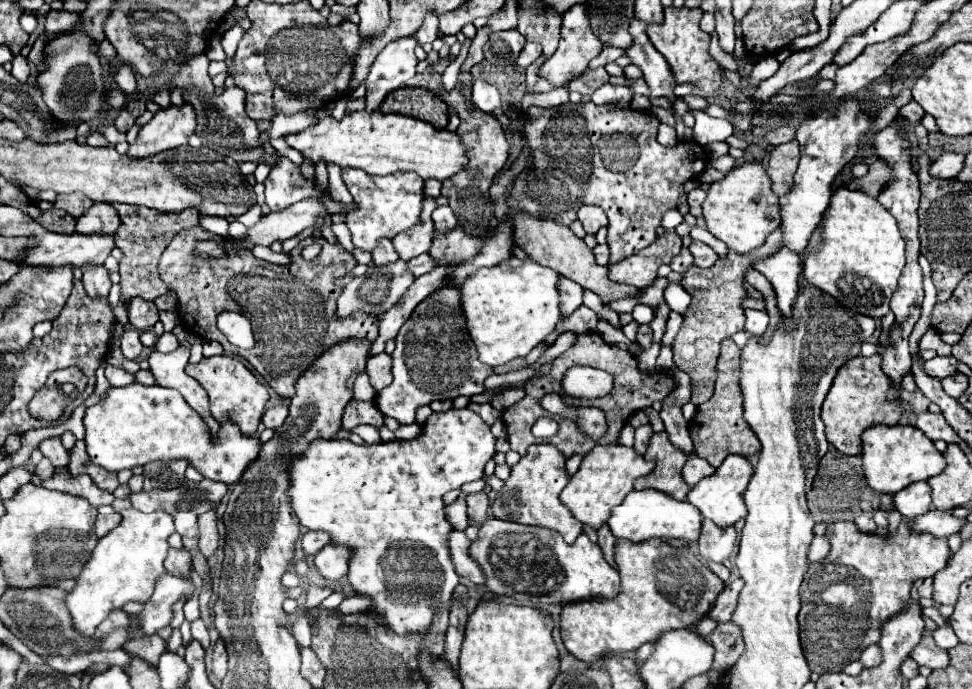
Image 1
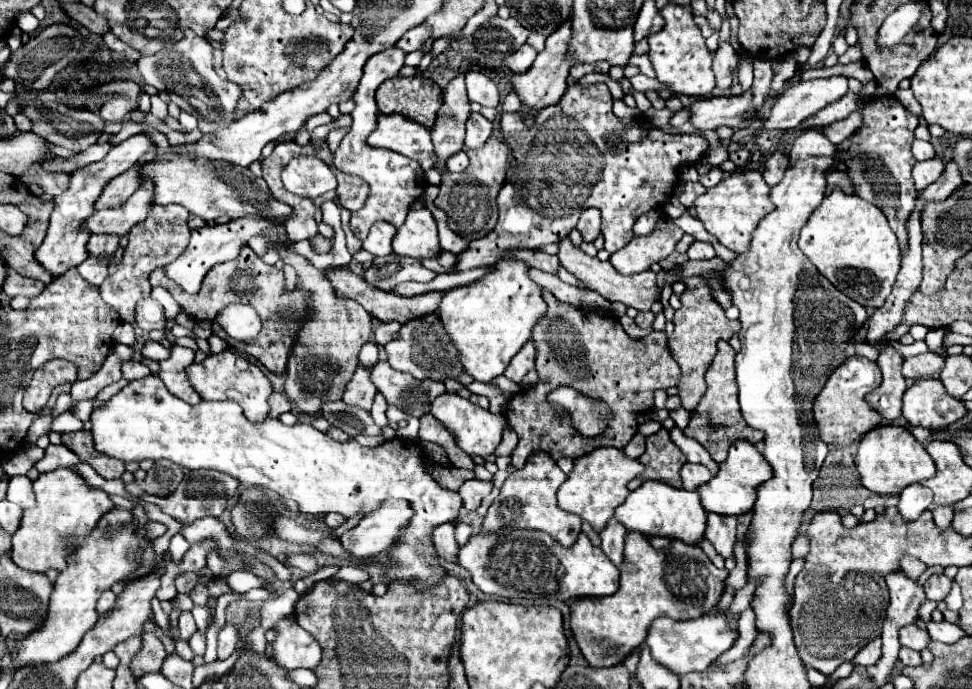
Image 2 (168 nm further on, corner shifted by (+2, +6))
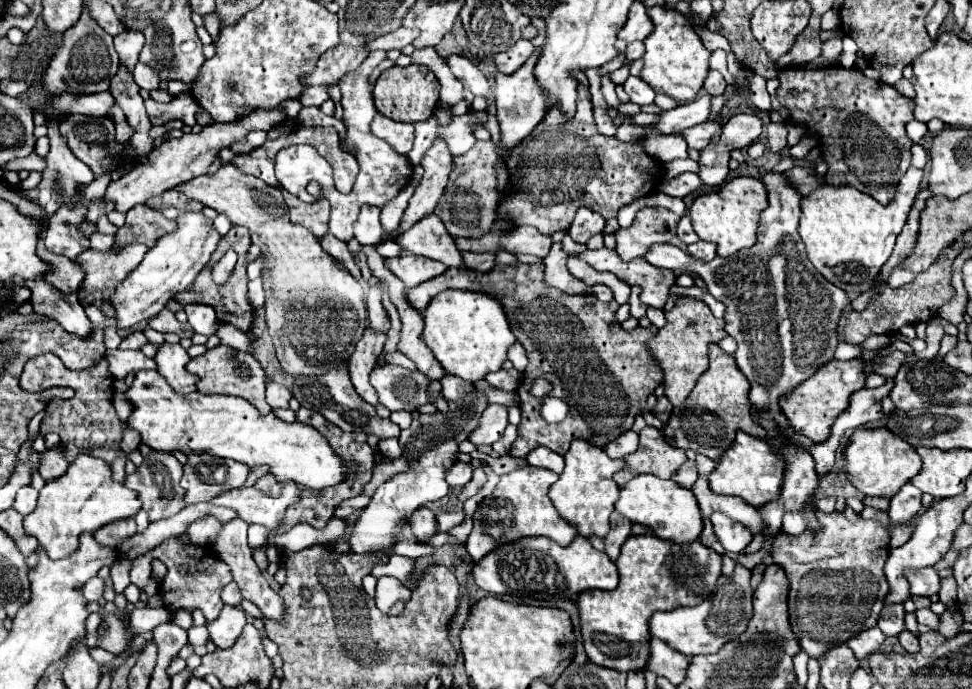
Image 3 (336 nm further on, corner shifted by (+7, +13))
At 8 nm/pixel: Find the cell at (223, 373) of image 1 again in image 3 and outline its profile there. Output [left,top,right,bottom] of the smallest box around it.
[187,345,271,415]

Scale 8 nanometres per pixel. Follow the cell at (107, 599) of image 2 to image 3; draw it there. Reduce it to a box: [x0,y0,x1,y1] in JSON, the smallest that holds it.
[83,577,103,601]

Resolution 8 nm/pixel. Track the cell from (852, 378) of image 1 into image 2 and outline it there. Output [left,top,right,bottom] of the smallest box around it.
[812,356,882,446]

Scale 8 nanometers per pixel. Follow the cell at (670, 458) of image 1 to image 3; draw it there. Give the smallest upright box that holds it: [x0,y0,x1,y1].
[615,427,687,487]

